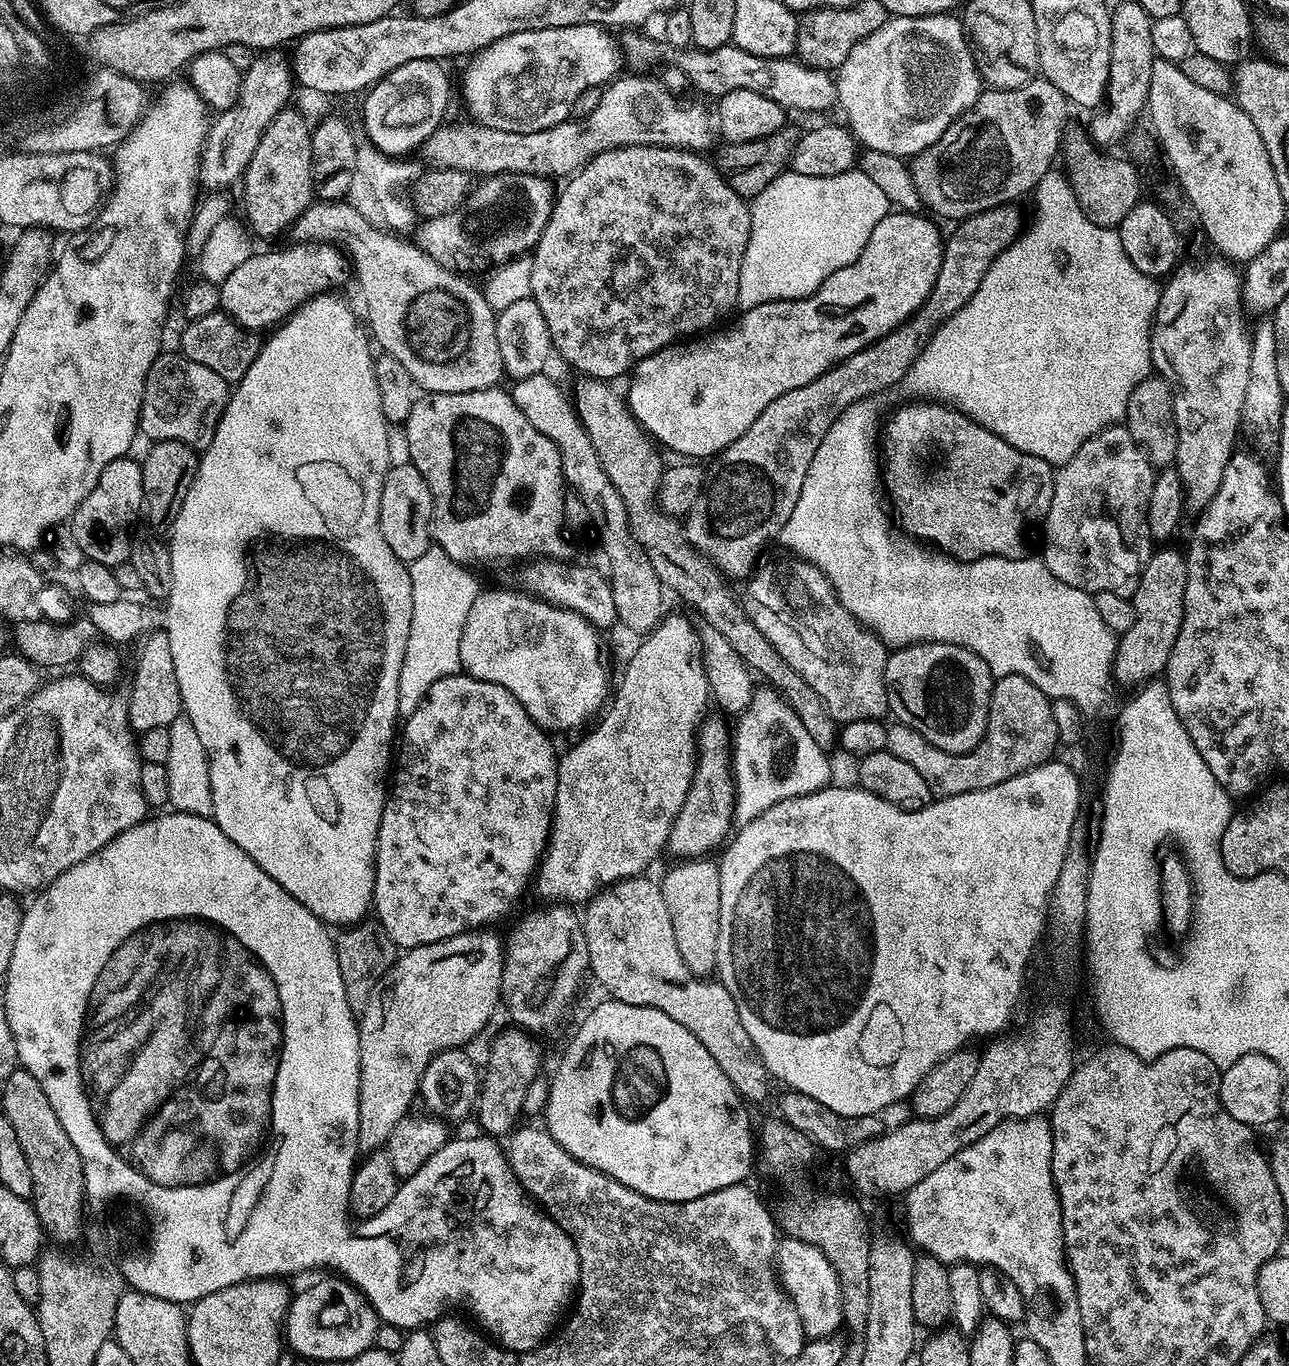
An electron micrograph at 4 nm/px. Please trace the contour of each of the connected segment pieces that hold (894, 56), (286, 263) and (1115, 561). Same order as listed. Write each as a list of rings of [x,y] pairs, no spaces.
[[[941,14],[938,16],[892,16],[882,26],[878,26],[878,30],[874,30],[874,34],[870,34],[870,38],[862,38],[862,42],[858,42],[858,46],[854,46],[854,50],[850,50],[846,62],[842,62],[842,66],[834,76],[836,82],[836,104],[838,108],[844,111],[845,118],[843,117],[843,119],[846,121],[847,127],[852,129],[853,136],[856,137],[857,141],[865,149],[882,151],[885,154],[903,158],[914,158],[922,150],[934,146],[934,142],[938,142],[938,138],[942,138],[942,134],[946,134],[946,130],[950,127],[952,121],[957,120],[962,113],[967,112],[968,109],[978,102],[982,91],[980,66],[974,55],[973,45],[965,33],[963,23],[957,17],[955,20],[954,17],[955,15],[952,14]]]
[[[293,243],[291,247],[277,252],[253,251],[219,284],[220,308],[234,323],[249,330],[271,329],[313,296],[339,289],[339,284],[350,280],[350,261],[336,245]]]
[[[1126,426],[1103,428],[1101,432],[1094,434],[1094,438],[1082,442],[1082,446],[1076,451],[1074,458],[1070,458],[1065,464],[1059,465],[1054,472],[1054,494],[1050,498],[1050,510],[1042,521],[1042,529],[1044,528],[1044,553],[1042,553],[1042,559],[1050,572],[1062,582],[1066,582],[1066,586],[1074,586],[1083,592],[1093,594],[1109,592],[1110,594],[1118,594],[1129,598],[1135,596],[1138,590],[1138,582],[1146,570],[1146,562],[1150,562],[1154,551],[1154,541],[1148,529],[1148,507],[1154,490],[1156,474],[1157,469]]]

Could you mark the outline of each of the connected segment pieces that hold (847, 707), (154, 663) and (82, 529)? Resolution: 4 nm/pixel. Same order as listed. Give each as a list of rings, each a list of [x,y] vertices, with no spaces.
[[[783,555],[757,563],[752,575],[747,577],[745,584],[748,585],[742,595],[745,614],[766,636],[770,646],[814,686],[814,694],[826,702],[826,710],[838,722],[887,717],[884,675],[890,652],[884,641],[842,606],[822,570],[799,556]]]
[[[167,631],[149,632],[140,645],[142,646],[136,656],[136,669],[132,672],[132,689],[126,692],[128,725],[136,734],[155,728],[167,728],[180,717],[184,707],[182,694],[178,690],[178,674],[174,674],[174,658],[170,654]]]
[[[127,455],[110,462],[98,480],[98,486],[86,496],[70,521],[71,539],[81,547],[85,560],[102,562],[102,566],[113,570],[120,564],[129,563],[134,539],[132,523],[144,508],[141,461],[132,459]]]

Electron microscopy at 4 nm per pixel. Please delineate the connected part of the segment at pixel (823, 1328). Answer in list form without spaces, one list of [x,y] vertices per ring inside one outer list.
[[[788,1236],[776,1245],[774,1267],[785,1296],[792,1301],[800,1316],[800,1328],[805,1337],[827,1338],[837,1335],[841,1331],[844,1316],[840,1279],[834,1266],[830,1266],[826,1254],[810,1246],[810,1242],[802,1242],[798,1238]]]

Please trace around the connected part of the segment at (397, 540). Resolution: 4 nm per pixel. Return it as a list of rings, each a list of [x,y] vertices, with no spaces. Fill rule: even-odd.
[[[410,462],[393,463],[386,474],[386,482],[380,503],[380,529],[382,538],[394,550],[399,560],[410,565],[428,548],[433,547],[432,539],[432,495],[430,486],[426,486],[426,478]]]

